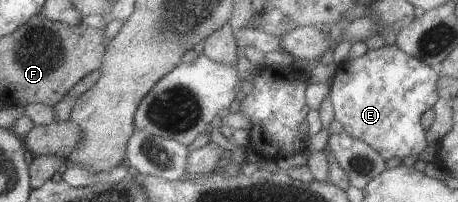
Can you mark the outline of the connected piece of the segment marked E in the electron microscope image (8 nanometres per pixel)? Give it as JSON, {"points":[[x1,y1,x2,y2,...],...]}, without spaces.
{"points":[[385,44,377,50,367,50,363,56,342,61,334,70,332,85,327,94,332,104,333,118,342,125,348,136,370,146,384,161,394,156,400,159,409,156,418,158,427,146,424,138,427,131,420,124,420,118,439,98,436,71,437,69,424,64,422,60,402,52,395,44]]}

